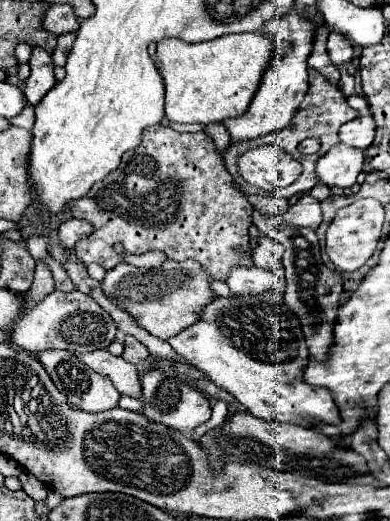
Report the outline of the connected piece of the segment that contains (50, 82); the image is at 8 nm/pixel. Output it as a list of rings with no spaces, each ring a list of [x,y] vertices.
[[[32,48],[32,58],[30,58],[30,78],[26,80],[24,86],[24,96],[30,104],[38,104],[48,90],[52,90],[52,86],[56,84],[54,80],[54,64],[50,54],[44,48]]]

